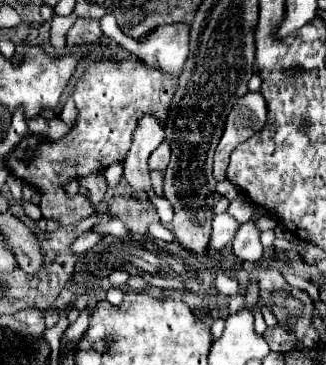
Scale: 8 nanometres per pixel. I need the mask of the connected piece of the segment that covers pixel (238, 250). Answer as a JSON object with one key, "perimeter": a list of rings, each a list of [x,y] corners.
{"perimeter":[[[257,207],[255,215],[251,221],[243,223],[235,235],[235,241],[233,241],[233,253],[239,255],[243,261],[247,263],[257,263],[261,261],[263,257],[263,245],[259,241],[259,227],[257,227],[257,221],[261,217],[265,217],[269,211],[263,209],[263,207]]]}

